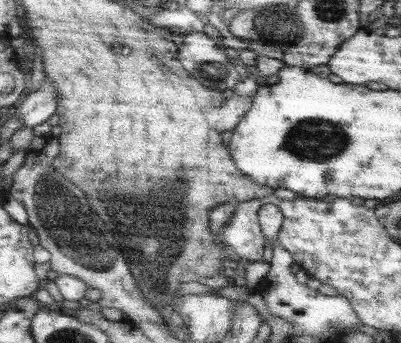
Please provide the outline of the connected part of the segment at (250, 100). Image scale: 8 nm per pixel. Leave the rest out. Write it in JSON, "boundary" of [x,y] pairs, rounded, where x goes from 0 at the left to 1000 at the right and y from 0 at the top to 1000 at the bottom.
{"boundary":[[[584,271],[574,289],[564,289],[554,318],[539,318],[539,329],[529,335],[529,370],[539,370],[554,388],[559,382],[584,388],[628,312],[633,312],[633,283]]]}

